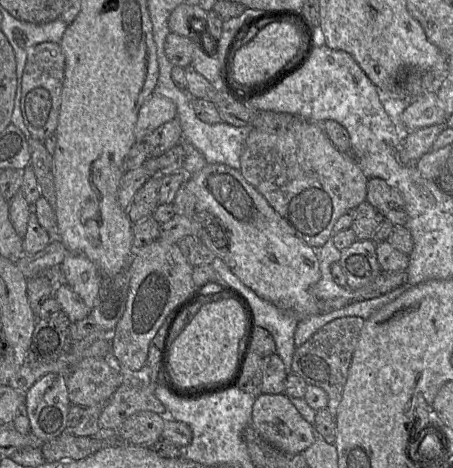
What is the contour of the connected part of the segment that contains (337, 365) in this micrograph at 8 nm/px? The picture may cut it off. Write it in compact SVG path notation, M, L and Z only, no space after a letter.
M354 316L334 319L320 328L294 352L292 372L302 377L307 385L320 387L327 393L327 409L335 419L364 321L363 318Z

